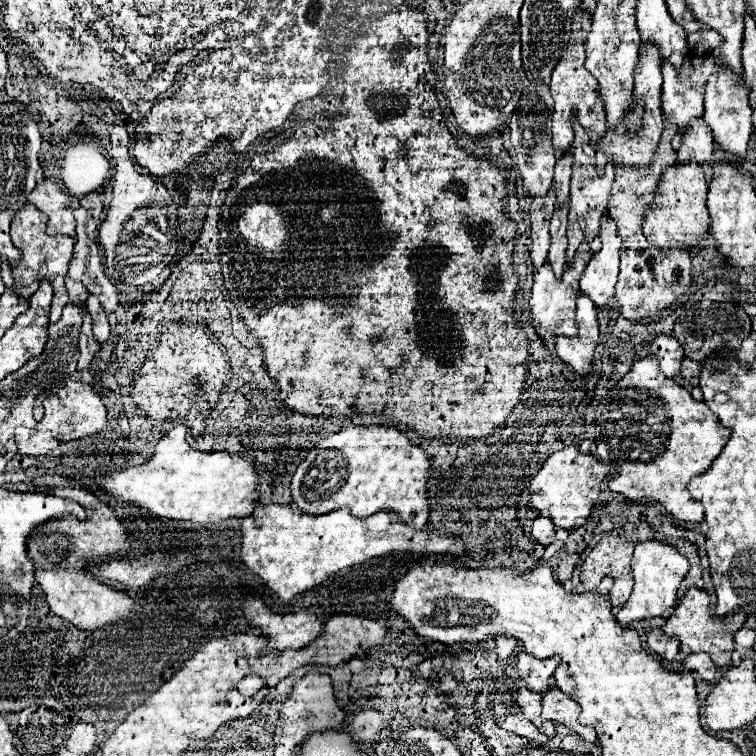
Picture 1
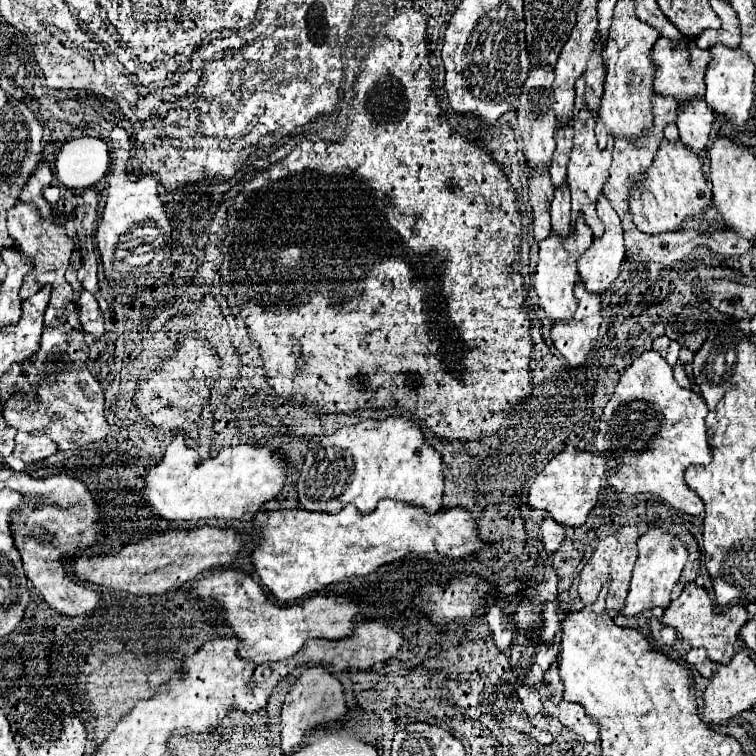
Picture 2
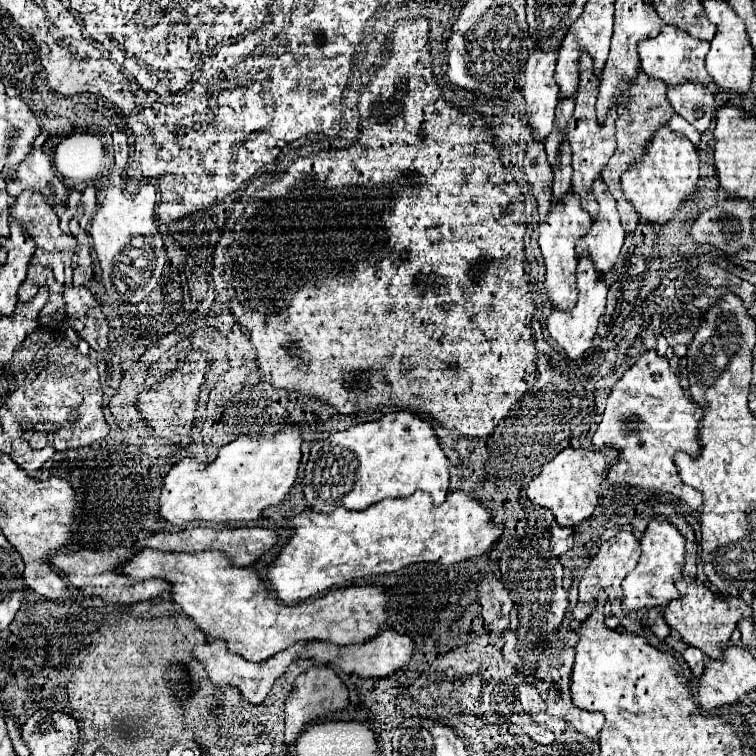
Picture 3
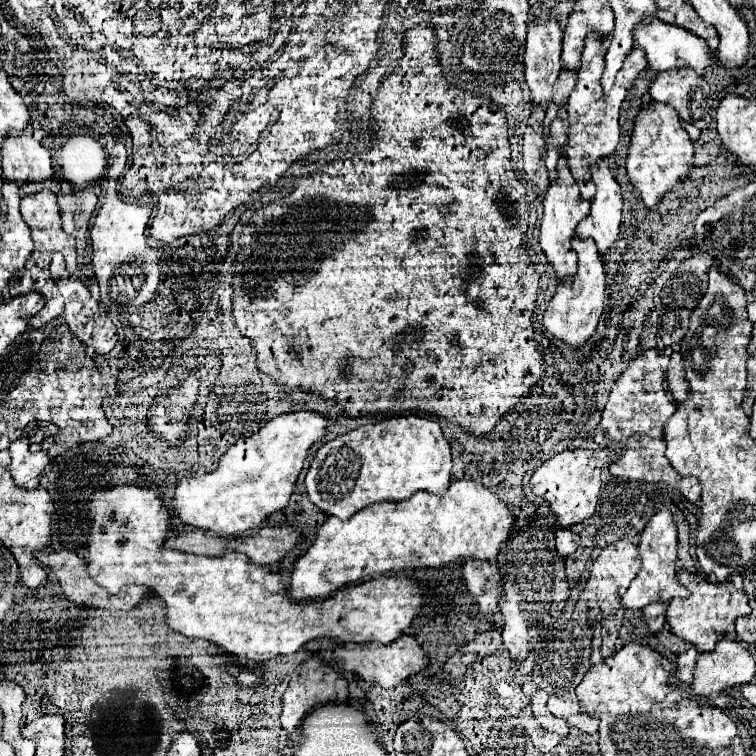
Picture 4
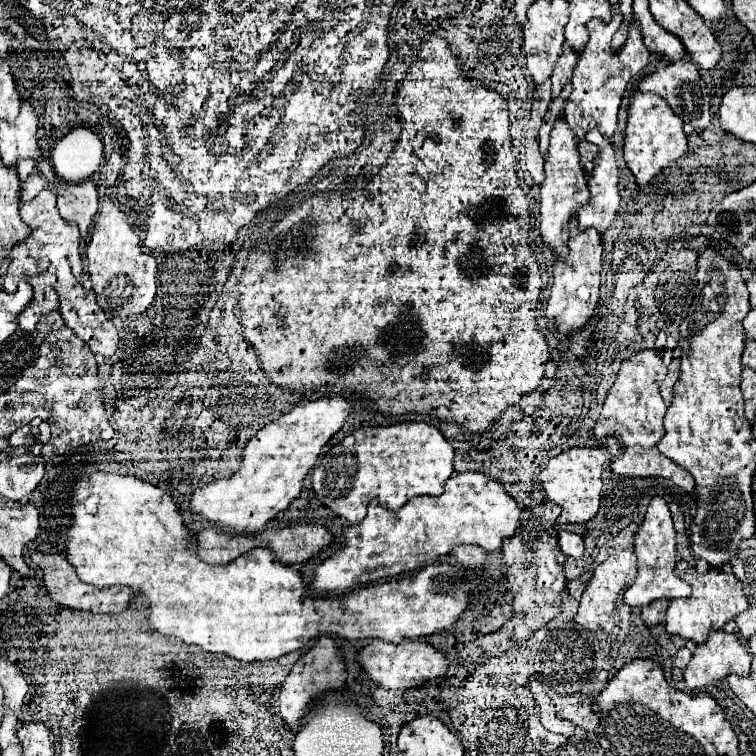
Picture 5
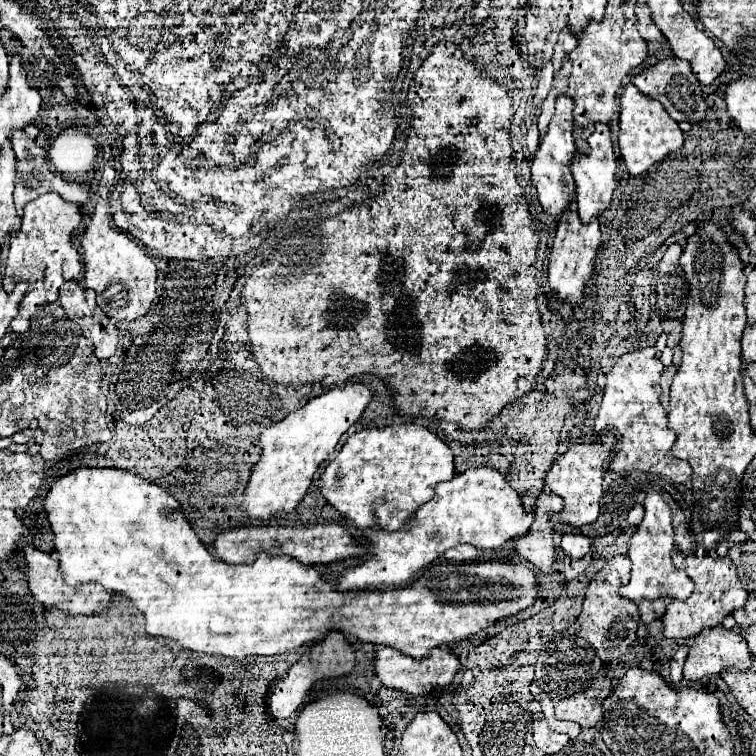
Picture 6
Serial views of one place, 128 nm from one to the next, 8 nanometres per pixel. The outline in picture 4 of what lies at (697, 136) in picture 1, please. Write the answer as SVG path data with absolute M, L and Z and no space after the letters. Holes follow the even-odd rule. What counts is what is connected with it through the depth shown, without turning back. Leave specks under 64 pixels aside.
M672 68L654 78L648 94L656 102L670 104L684 122L706 130L712 122L710 86L704 76L692 72L692 68Z

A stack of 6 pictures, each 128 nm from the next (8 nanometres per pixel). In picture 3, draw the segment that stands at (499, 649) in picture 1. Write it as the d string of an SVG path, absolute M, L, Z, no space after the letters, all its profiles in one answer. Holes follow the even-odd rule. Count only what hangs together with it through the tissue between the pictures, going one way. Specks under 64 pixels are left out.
M494 574L478 578L478 600L482 606L482 618L486 620L490 632L500 636L508 628L508 614L512 608L512 600L500 578Z

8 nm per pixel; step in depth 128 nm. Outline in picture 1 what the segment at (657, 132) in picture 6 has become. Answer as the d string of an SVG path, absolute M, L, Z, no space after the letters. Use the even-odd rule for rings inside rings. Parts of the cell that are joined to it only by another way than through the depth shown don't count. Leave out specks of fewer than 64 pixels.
M674 164L662 172L658 188L654 192L654 200L648 206L648 212L642 220L642 232L646 240L654 246L668 246L684 244L694 246L702 244L708 236L708 208L706 208L706 192L708 184L704 178L704 170L700 164Z

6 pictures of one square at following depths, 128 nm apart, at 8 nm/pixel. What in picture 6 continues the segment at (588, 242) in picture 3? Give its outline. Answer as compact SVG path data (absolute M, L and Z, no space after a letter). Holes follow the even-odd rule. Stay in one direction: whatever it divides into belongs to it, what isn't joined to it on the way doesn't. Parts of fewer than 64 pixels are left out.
M596 124L594 134L588 138L588 154L580 154L574 152L572 158L572 174L576 180L576 200L578 200L578 214L582 218L582 222L588 222L594 216L600 216L612 200L612 192L616 188L616 158L614 158L614 150L612 150L612 140L610 140L610 128L608 124Z

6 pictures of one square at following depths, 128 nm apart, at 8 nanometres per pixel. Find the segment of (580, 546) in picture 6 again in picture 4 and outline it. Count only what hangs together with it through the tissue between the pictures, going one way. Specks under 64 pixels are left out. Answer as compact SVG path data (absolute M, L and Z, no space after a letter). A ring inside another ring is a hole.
M560 528L556 532L556 548L558 548L558 554L562 558L574 554L576 548L578 548L578 544L580 544L580 536L578 534L574 534L574 532L566 530L566 528Z

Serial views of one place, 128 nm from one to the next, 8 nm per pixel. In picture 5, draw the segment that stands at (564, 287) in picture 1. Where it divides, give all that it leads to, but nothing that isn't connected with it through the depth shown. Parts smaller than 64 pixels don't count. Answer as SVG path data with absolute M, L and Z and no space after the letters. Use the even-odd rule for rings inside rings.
M564 118L562 122L556 122L550 132L550 148L544 162L544 174L546 178L540 184L540 234L544 242L554 250L554 254L564 258L568 254L568 222L590 198L586 174L580 166L580 156L576 150L576 134L568 128Z

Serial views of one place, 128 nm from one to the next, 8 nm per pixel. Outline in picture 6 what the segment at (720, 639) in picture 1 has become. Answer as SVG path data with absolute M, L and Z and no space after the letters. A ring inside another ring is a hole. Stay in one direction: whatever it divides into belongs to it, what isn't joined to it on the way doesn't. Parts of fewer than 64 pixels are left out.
M688 556L684 562L684 570L694 582L694 592L688 600L670 600L666 612L662 616L664 636L666 638L694 638L702 632L702 628L720 626L722 620L732 614L736 608L746 604L746 592L736 576L736 566L726 558L696 558Z

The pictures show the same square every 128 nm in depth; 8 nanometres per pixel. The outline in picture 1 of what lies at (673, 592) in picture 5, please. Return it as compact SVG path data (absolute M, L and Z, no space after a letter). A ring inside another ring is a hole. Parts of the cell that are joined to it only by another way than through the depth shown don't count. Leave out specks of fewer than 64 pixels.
M646 540L646 542L638 542L634 548L632 572L634 572L632 594L630 594L628 602L616 614L616 620L622 626L628 626L634 620L662 616L666 608L674 606L676 604L676 590L688 572L688 560L674 546L670 546L666 542Z

